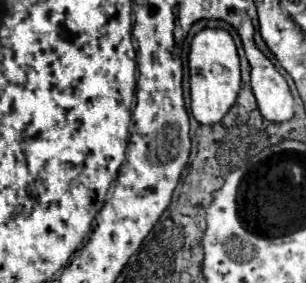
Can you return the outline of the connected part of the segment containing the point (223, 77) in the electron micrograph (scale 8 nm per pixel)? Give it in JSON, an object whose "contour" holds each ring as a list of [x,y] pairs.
{"contour":[[[202,29],[194,35],[188,51],[190,71],[190,111],[202,125],[218,123],[234,105],[240,91],[240,61],[236,45],[226,29]]]}

